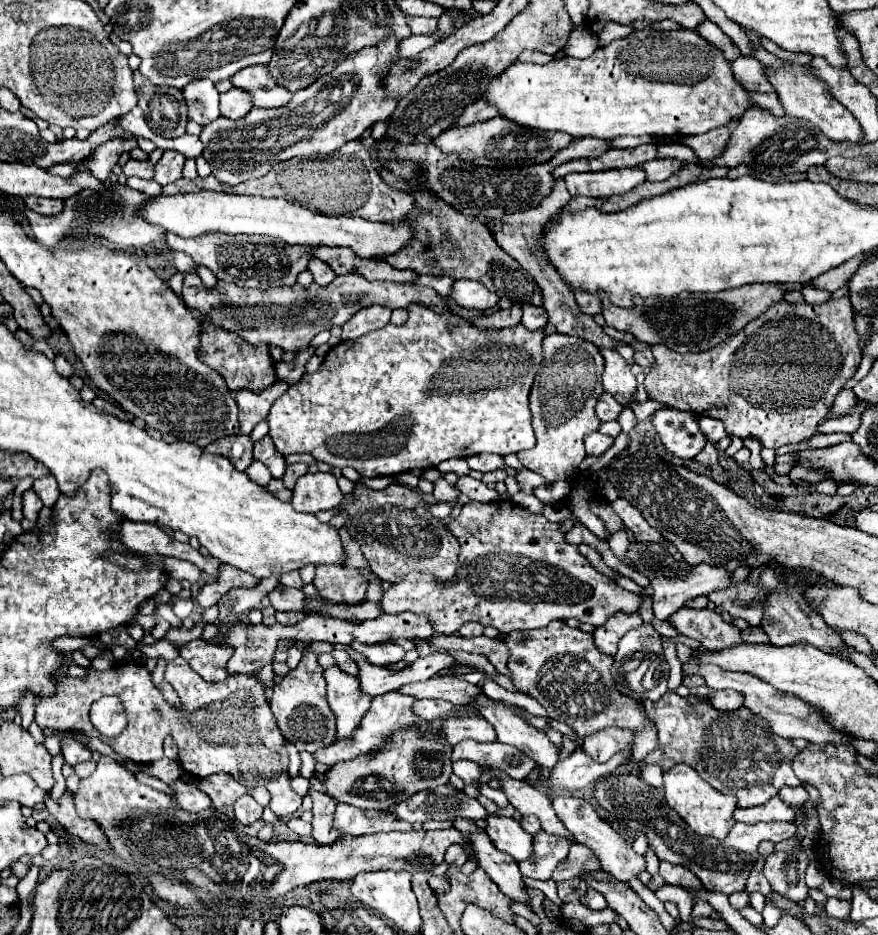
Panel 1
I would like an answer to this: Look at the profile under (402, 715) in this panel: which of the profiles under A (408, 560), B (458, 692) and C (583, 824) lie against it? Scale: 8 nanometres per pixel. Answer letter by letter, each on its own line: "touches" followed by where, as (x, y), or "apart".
A: apart
B: touches (407, 694)
C: apart

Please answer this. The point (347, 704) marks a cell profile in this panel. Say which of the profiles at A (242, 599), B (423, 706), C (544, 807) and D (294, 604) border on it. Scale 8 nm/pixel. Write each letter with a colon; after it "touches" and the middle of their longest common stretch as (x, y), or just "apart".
A: apart
B: apart
C: apart
D: apart

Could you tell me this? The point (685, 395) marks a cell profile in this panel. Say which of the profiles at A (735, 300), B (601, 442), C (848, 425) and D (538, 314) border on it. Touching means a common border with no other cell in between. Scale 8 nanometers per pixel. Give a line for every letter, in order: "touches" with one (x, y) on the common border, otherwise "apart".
A: touches (722, 341)
B: apart
C: touches (821, 422)
D: apart

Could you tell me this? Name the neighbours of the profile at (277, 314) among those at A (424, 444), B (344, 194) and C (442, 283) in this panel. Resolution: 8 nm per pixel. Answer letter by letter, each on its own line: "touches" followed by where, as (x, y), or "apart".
A: touches (428, 306)
B: apart
C: touches (432, 289)

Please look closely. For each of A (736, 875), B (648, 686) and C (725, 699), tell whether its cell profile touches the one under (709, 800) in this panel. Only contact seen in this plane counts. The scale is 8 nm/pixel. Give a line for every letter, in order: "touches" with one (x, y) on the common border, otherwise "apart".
A: touches (688, 825)
B: apart
C: apart

